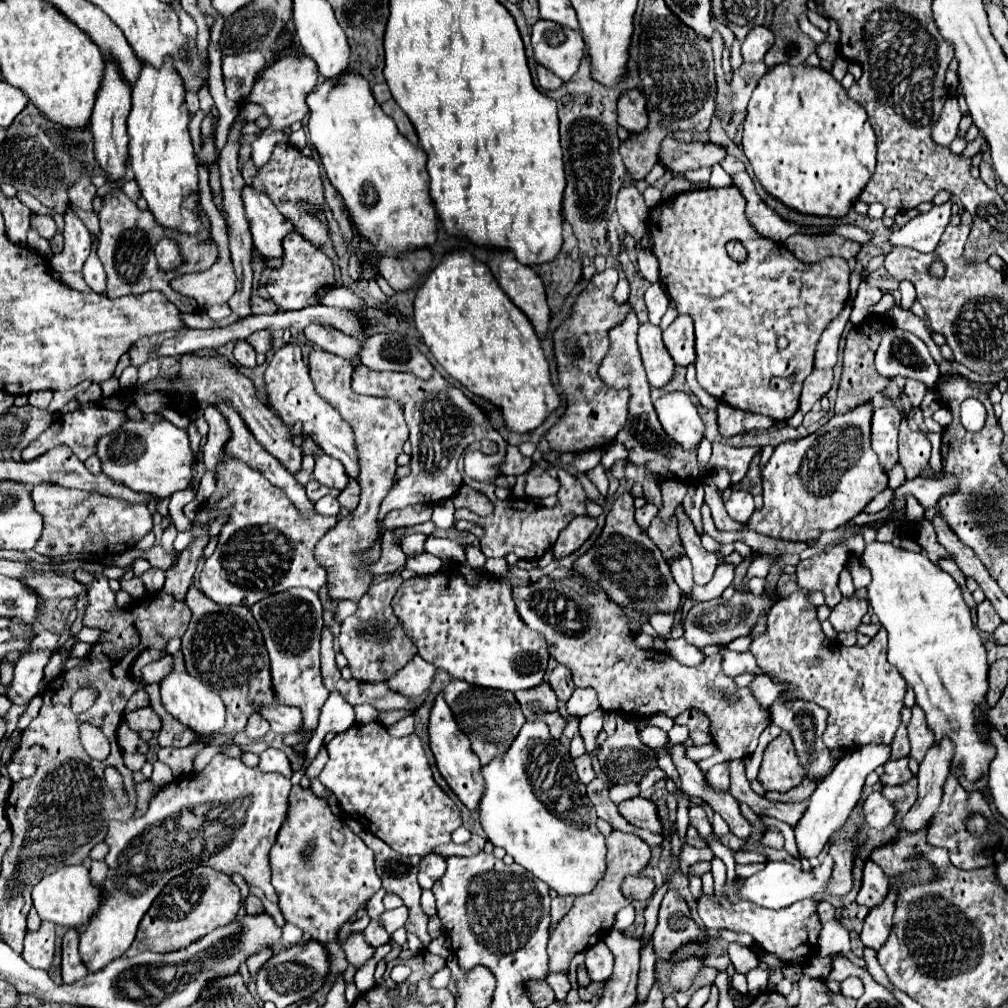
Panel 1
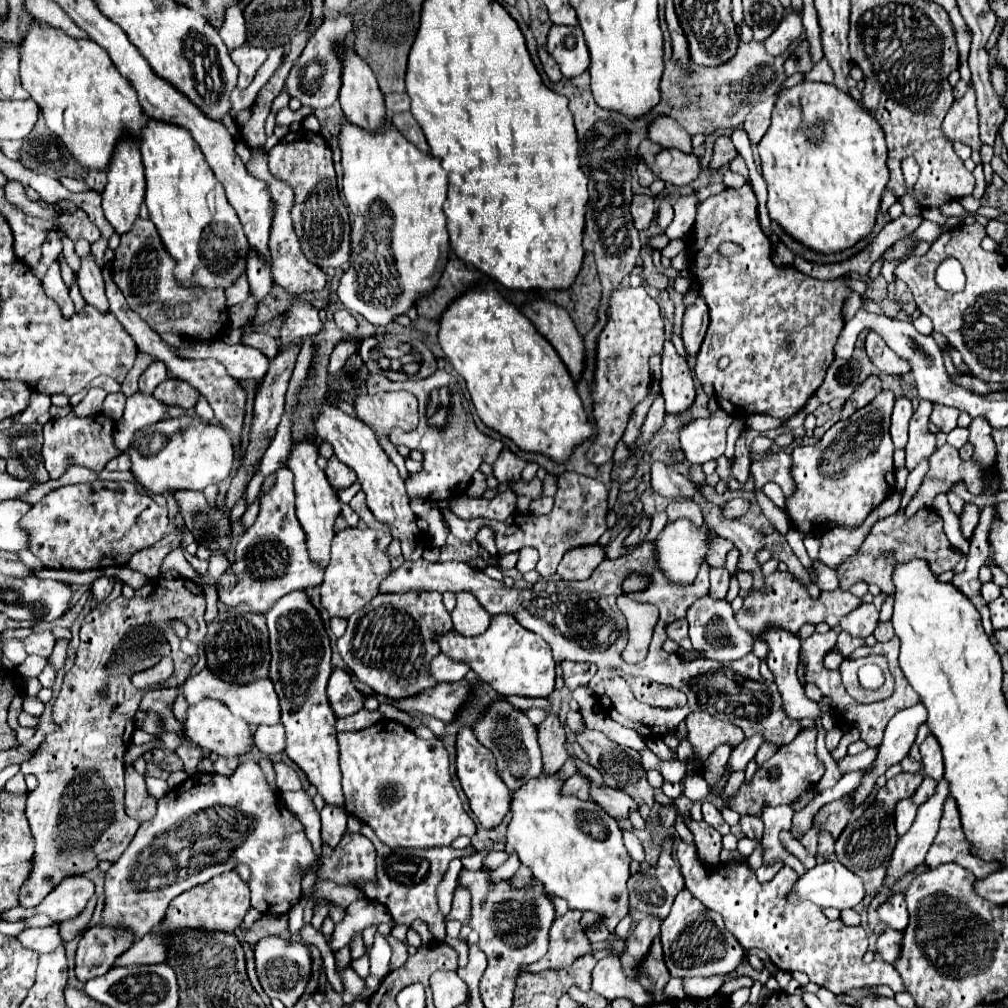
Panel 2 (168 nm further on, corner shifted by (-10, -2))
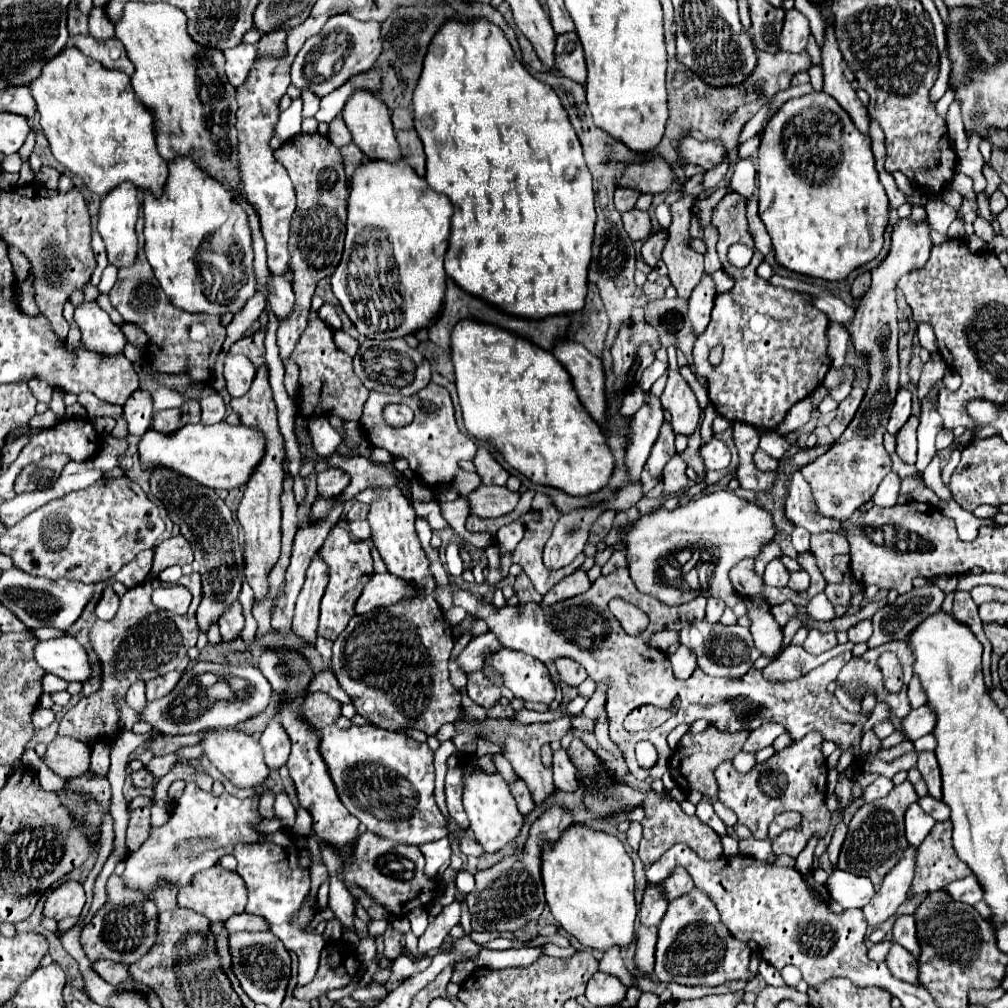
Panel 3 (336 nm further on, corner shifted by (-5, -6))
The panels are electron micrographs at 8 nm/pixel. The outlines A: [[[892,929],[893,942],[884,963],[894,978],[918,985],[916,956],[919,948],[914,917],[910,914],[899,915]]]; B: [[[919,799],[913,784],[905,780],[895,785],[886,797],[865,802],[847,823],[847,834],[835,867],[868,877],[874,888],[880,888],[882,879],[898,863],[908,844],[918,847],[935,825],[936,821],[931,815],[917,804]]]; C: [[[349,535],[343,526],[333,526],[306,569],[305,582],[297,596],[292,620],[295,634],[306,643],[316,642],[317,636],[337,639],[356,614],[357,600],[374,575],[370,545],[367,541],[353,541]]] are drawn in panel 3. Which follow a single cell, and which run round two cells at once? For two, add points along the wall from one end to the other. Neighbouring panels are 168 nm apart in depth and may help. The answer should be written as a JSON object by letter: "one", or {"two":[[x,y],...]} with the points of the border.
{"A":{"two":[[893,942],[902,945],[915,956]]},"B":{"two":[[916,802],[904,812],[903,816],[904,836],[908,843]]},"C":{"two":[[320,550],[320,556],[328,567],[329,578],[319,604],[316,630],[318,635]]}}

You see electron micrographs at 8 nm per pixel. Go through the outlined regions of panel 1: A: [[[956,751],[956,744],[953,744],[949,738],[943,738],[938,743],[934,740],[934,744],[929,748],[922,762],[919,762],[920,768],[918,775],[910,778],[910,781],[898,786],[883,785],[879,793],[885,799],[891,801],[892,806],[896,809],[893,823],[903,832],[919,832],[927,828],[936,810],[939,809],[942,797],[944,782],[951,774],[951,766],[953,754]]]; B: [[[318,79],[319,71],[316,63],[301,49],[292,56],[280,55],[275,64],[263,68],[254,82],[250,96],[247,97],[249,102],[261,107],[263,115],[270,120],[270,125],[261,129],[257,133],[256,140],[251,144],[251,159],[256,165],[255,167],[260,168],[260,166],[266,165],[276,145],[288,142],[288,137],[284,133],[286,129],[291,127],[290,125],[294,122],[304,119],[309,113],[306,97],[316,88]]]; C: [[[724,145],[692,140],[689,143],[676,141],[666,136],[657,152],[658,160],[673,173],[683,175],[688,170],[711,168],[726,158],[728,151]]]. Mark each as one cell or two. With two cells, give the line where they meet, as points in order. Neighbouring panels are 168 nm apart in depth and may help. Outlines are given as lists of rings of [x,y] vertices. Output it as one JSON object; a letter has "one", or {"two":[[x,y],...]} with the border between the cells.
{"A":{"two":[[916,777],[915,803],[902,817],[899,826]]},"B":"one","C":"one"}

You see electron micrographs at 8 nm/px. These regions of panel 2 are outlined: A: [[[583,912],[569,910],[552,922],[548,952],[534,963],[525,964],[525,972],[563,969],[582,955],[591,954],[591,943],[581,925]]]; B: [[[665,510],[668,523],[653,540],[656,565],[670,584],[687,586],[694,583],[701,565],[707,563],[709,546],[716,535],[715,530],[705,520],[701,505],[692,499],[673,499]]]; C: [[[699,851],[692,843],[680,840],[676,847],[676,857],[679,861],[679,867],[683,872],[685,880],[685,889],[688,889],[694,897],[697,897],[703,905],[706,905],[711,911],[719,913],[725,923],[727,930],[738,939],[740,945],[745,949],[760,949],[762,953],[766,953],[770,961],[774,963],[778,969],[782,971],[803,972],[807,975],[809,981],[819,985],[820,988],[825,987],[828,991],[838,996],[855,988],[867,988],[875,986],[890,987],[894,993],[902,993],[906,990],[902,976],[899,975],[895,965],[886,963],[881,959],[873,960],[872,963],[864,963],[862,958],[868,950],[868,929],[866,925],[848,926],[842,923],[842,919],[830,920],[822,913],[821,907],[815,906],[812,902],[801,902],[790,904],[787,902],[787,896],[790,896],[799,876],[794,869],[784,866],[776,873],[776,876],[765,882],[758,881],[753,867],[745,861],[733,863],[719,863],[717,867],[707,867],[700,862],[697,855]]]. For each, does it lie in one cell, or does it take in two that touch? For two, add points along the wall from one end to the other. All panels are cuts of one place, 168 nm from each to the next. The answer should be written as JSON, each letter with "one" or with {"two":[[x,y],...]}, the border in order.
{"A":"one","B":{"two":[[705,520],[698,525],[687,517],[668,522]]},"C":"one"}

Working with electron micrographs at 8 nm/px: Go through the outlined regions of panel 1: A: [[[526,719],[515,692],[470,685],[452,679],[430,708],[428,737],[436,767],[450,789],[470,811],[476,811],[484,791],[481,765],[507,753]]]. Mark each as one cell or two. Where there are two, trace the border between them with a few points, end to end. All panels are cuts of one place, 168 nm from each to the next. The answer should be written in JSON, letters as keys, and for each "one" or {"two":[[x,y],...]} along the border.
{"A":{"two":[[443,693],[443,699],[453,714],[455,723],[470,741],[470,748],[481,764]]}}

